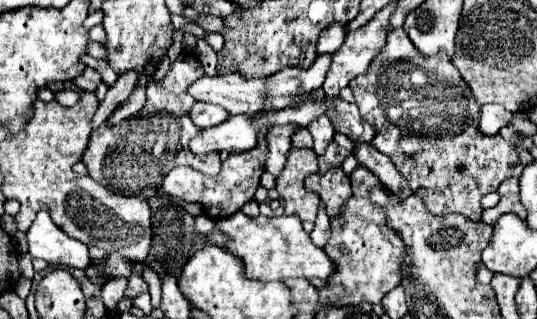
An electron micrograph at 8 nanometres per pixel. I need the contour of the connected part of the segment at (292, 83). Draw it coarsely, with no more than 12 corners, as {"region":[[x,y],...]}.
{"region":[[332,55],[310,69],[288,67],[268,77],[266,109],[284,109],[320,89]]}

